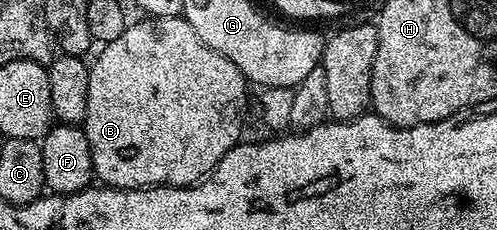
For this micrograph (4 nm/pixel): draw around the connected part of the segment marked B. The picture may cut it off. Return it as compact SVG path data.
M146 16L143 22L131 21L116 40L105 43L98 55L93 55L94 62L89 63L90 75L88 76L88 112L84 129L88 136L88 148L92 148L92 164L94 165L94 176L99 183L114 187L115 190L144 190L147 186L193 186L202 181L207 174L211 174L220 164L220 160L237 146L242 134L242 113L246 110L246 89L248 83L246 78L220 52L208 48L200 36L196 36L196 28L188 24L185 16L176 18L156 18Z

